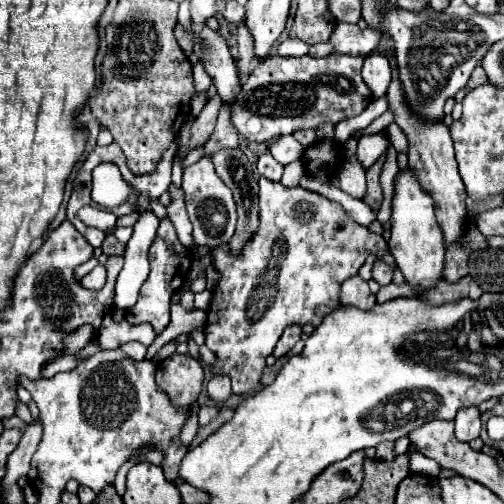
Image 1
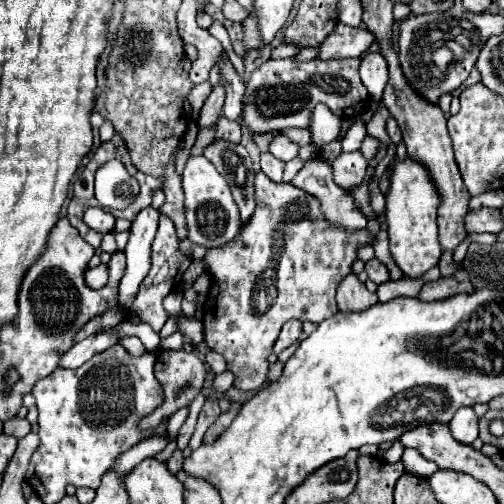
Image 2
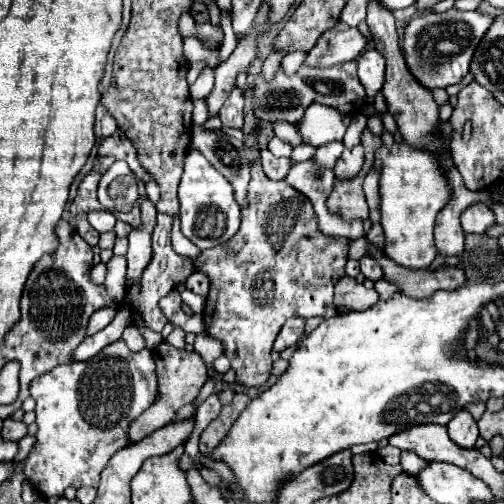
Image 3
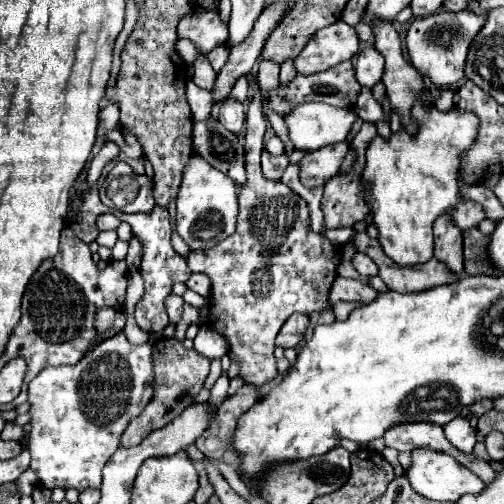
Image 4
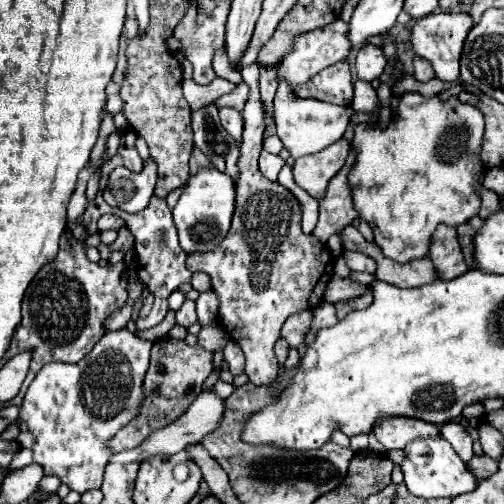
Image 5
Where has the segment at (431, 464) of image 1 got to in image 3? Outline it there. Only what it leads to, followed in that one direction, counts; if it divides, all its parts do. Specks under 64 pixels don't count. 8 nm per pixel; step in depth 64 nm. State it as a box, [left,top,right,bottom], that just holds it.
[400,452,426,474]

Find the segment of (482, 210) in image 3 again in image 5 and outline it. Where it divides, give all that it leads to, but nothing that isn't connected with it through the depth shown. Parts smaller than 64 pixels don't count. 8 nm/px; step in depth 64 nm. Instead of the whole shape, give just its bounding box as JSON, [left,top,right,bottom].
[348,92,484,264]

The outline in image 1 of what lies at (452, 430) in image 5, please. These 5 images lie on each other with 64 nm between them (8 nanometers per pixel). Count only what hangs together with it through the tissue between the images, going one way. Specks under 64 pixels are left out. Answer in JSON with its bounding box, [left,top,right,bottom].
[456,406,481,442]

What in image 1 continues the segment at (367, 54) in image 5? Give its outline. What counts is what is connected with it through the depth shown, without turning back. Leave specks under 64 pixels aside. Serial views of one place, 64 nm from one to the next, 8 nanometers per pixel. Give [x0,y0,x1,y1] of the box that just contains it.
[362,54,390,98]

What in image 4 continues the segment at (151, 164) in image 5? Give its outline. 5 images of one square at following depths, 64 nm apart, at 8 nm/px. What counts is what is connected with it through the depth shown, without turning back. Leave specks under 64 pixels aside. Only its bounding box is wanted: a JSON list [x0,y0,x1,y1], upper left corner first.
[122,174,154,212]

